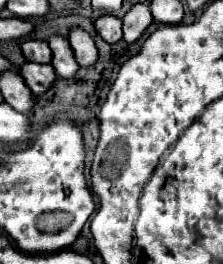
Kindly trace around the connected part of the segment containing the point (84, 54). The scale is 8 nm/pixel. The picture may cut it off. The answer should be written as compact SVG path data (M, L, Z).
M71 29L69 43L75 51L75 59L79 67L93 67L97 63L97 47L89 33L85 33L83 29Z

